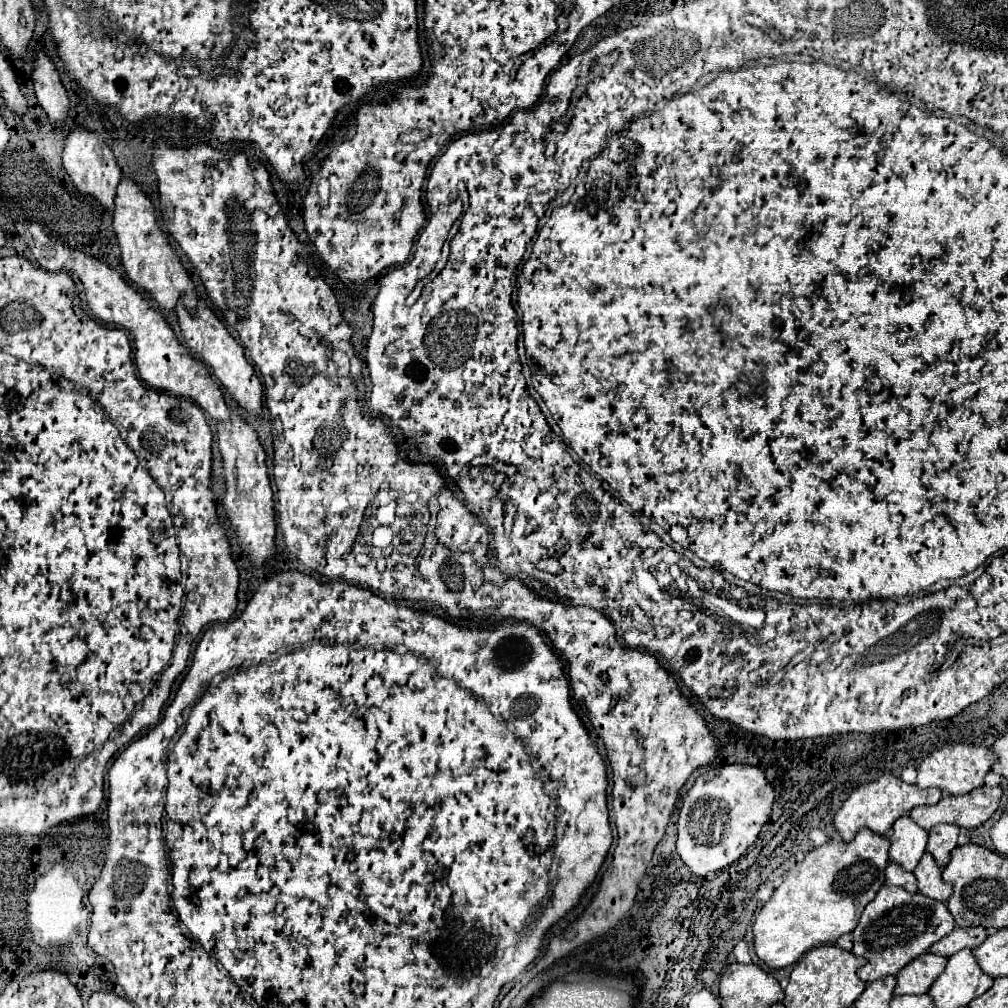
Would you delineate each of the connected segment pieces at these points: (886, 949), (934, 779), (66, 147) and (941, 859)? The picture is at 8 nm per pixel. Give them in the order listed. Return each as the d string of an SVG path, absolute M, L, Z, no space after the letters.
M883 885L875 899L867 903L859 925L853 931L853 953L867 959L867 963L857 971L859 979L873 983L881 977L899 973L909 961L927 953L927 949L949 935L955 927L951 913L945 903L923 897L921 893L907 893L901 887Z
M957 743L957 745L947 745L929 757L923 759L917 775L917 787L927 789L927 787L937 787L941 791L947 791L951 795L967 795L973 789L981 787L985 781L985 775L991 771L995 753L991 753L983 745L967 745L967 743Z
M75 127L63 141L63 167L81 193L93 195L107 211L113 211L115 187L121 181L121 169L117 167L113 151L103 141L99 141L97 135L85 127Z
M935 825L935 829L929 831L927 841L927 853L933 855L937 867L945 867L949 863L951 849L957 847L959 827L957 825Z

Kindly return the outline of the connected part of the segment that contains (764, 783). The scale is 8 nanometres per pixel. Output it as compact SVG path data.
M719 765L697 777L683 801L677 821L677 853L699 877L731 865L753 845L761 827L769 821L775 803L775 789L759 767Z

